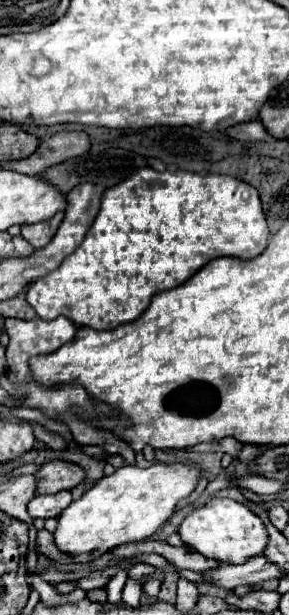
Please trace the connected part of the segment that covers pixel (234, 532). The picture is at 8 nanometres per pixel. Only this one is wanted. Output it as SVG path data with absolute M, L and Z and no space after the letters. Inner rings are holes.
M213 497L205 505L195 507L177 527L179 537L183 543L211 559L217 559L221 563L243 563L247 557L263 553L267 545L267 531L263 521L251 513L245 505L233 501L233 499L219 499Z

